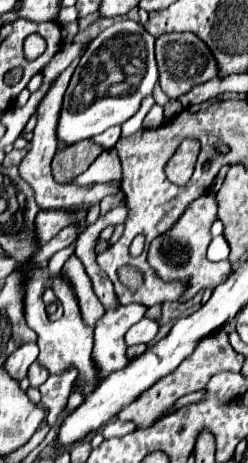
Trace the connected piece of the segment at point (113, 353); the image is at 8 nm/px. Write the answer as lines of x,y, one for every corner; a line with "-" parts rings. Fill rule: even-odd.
130,304
127,307
119,305
115,309
107,309
103,317
95,323
95,365
99,365
99,381
113,373
115,369
123,369
127,365
125,357
125,333
137,321
141,321
148,307

